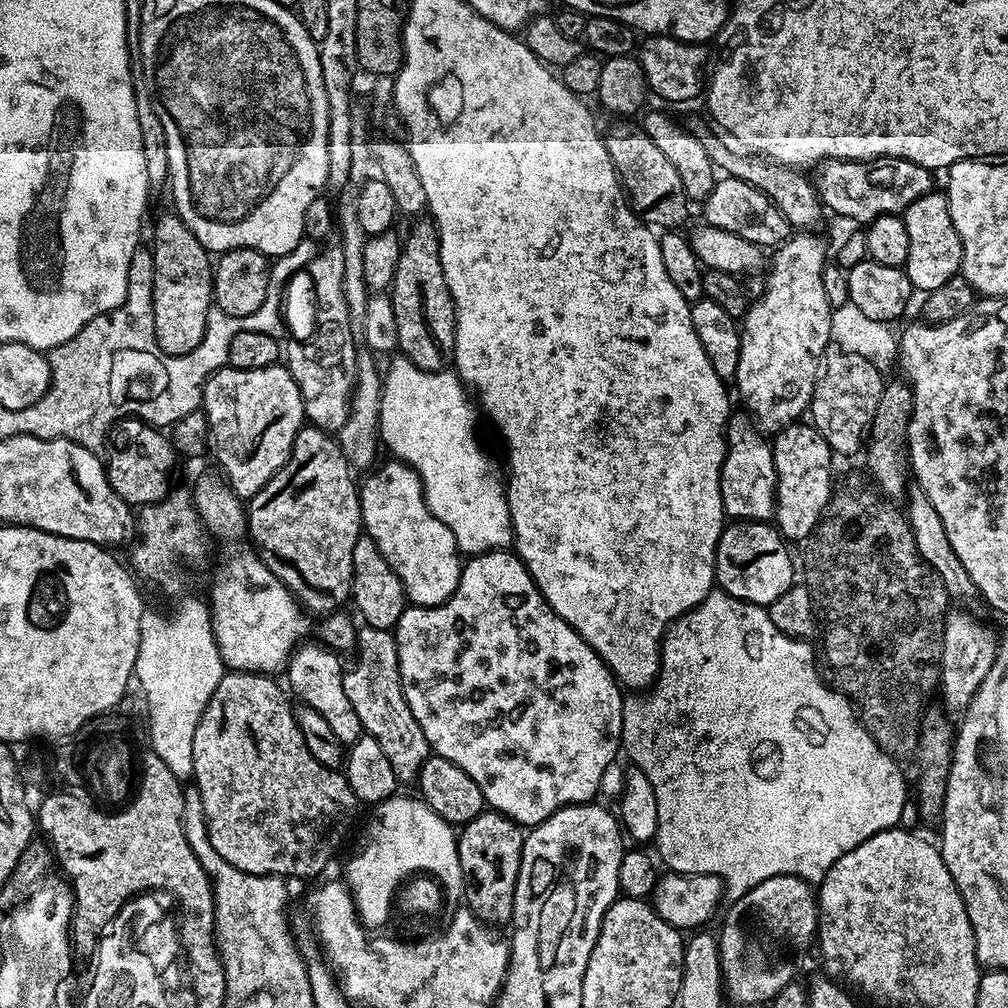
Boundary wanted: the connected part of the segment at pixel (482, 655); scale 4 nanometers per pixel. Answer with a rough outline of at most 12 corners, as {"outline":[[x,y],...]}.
{"outline":[[512,550],[405,607],[435,755],[535,826],[596,791],[625,693]]}

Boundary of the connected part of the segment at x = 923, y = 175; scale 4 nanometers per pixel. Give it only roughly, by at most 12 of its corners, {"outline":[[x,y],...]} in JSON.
{"outline":[[906,158],[815,165],[825,209],[867,226],[933,191]]}

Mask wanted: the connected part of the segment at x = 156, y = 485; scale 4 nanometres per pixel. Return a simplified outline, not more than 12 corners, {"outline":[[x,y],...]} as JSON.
{"outline":[[139,418],[112,425],[110,486],[130,506],[157,504],[178,453]]}

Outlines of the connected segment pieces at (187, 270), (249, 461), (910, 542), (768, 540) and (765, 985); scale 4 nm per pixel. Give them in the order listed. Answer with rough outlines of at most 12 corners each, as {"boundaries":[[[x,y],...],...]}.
{"boundaries":[[[175,211],[156,220],[158,346],[190,354],[213,307],[214,260]],[[279,363],[204,384],[211,447],[232,491],[278,474],[305,427]],[[852,476],[803,583],[831,687],[911,757],[950,597],[907,515]],[[762,520],[725,527],[719,591],[769,605],[794,583],[789,541]],[[801,876],[758,882],[718,931],[727,999],[767,1005],[820,922]]]}

